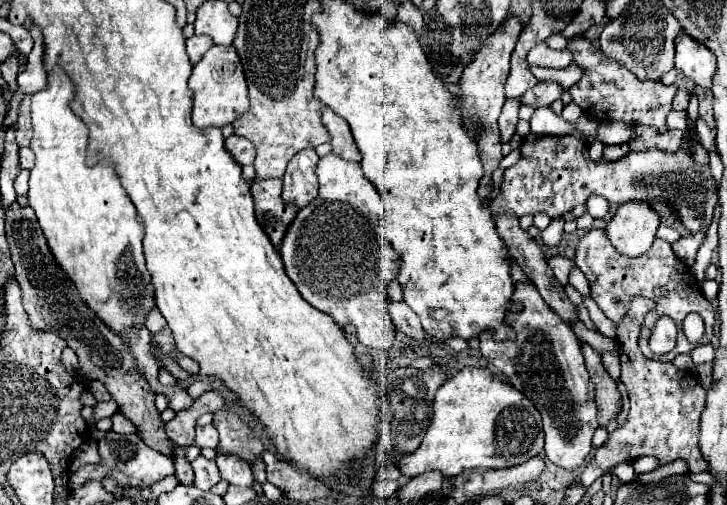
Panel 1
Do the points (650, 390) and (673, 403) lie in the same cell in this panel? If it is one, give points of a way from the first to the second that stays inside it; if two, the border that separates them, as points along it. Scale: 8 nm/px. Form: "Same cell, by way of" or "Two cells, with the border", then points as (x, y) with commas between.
Same cell, by way of (661, 397)

